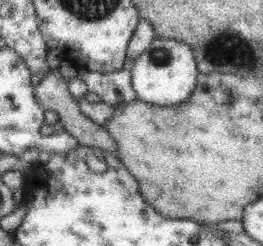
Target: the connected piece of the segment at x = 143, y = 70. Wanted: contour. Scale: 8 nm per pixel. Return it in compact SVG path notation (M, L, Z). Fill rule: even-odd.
M154 37L129 68L131 87L134 89L136 99L158 106L178 104L186 100L199 75L192 52L186 43L160 37Z

